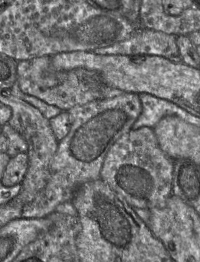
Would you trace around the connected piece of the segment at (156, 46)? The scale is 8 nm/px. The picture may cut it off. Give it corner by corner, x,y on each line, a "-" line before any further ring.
139,27
130,37
93,52
98,55
157,55
172,62
183,62
176,43
177,35

